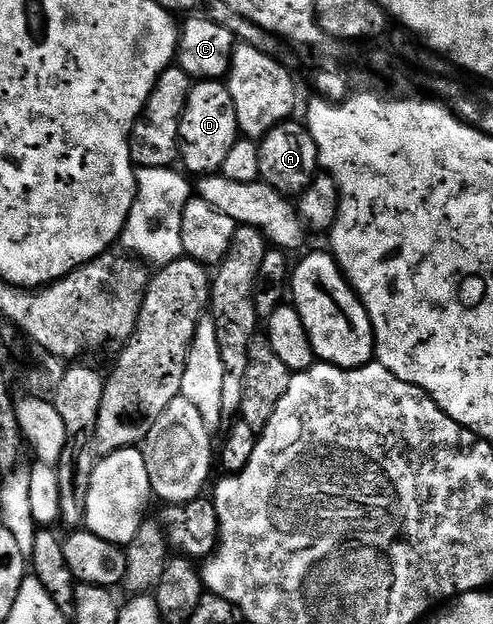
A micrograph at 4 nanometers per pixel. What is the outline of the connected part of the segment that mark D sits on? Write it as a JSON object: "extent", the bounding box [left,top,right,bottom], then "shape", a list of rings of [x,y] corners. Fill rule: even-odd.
{"extent":[180,81,239,176],"shape":[[[195,81],[190,87],[188,104],[180,124],[181,165],[194,176],[219,173],[228,152],[232,152],[232,144],[236,144],[239,137],[236,104],[232,104],[232,96],[225,81]]]}

